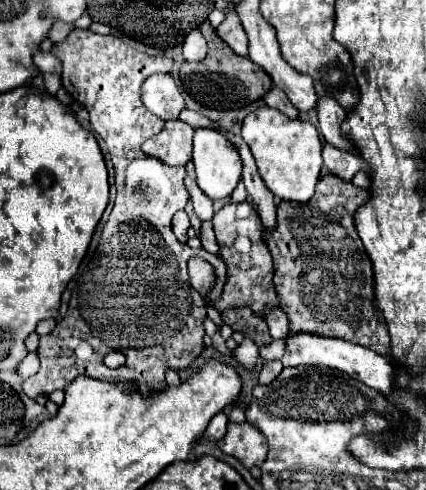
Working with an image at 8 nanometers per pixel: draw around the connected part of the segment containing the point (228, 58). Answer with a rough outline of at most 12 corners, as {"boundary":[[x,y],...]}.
{"boundary":[[201,23],[207,57],[179,69],[207,109],[241,109],[273,85],[263,67],[235,55]]}

